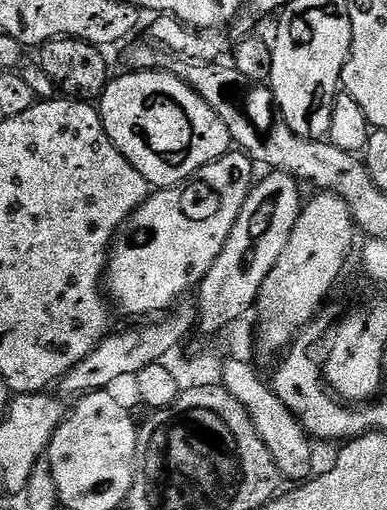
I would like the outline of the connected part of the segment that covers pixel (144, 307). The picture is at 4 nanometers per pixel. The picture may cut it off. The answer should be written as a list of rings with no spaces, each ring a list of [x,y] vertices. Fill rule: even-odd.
[[[231,149],[215,163],[201,167],[198,174],[193,176],[181,190],[178,187],[155,190],[118,229],[110,249],[110,258],[104,276],[109,298],[115,304],[118,302],[130,315],[154,317],[169,311],[179,300],[189,296],[186,294],[189,291],[191,294],[197,288],[210,266],[216,261],[216,257],[220,257],[220,249],[224,249],[228,241],[228,233],[232,233],[232,225],[236,225],[236,217],[240,217],[240,209],[250,196],[251,186],[256,179],[254,170],[256,164],[245,151]]]

